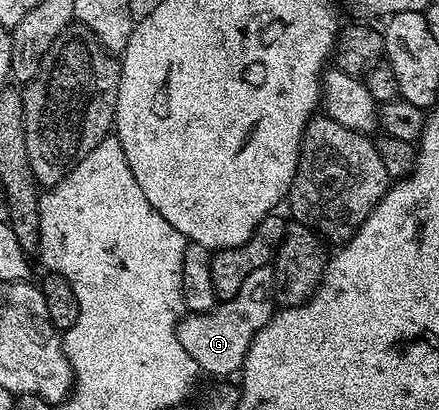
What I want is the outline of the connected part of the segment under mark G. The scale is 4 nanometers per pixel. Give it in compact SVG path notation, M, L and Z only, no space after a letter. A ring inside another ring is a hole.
M273 266L261 267L254 270L245 279L244 285L240 285L240 293L236 293L236 297L221 300L213 309L203 315L183 314L178 321L176 337L180 337L180 345L184 345L184 353L188 353L188 357L192 357L192 361L196 361L199 372L206 374L207 371L210 375L230 377L233 371L234 374L241 372L242 363L246 360L246 354L256 337L256 333L260 333L260 329L264 329L264 325L268 325L268 321L274 316L275 310L274 269Z

